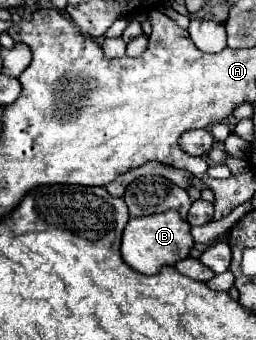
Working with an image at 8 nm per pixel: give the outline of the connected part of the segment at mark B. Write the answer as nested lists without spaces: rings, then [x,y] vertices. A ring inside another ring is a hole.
[[[168,210],[154,216],[136,216],[130,218],[124,234],[122,234],[122,260],[142,272],[142,274],[156,274],[162,266],[172,266],[178,260],[186,258],[190,254],[190,248],[194,246],[194,238],[190,236],[190,224],[178,216],[178,212]]]

